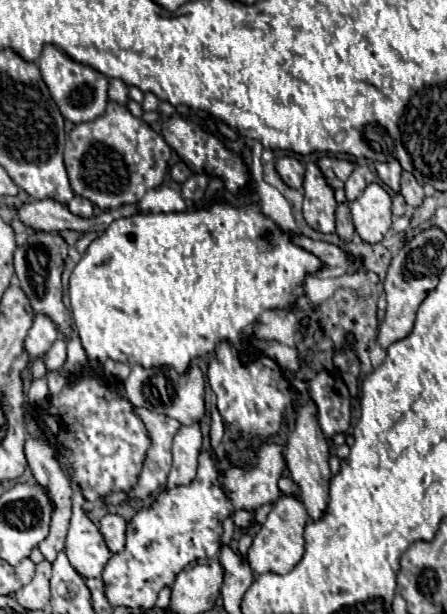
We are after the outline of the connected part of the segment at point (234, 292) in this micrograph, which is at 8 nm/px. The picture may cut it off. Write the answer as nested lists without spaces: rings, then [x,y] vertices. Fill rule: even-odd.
[[[212,204],[208,210],[196,208],[196,210],[186,210],[186,212],[170,212],[170,214],[136,214],[130,218],[120,218],[114,220],[108,230],[96,238],[90,248],[86,250],[86,256],[76,264],[76,268],[70,274],[70,306],[72,306],[72,318],[76,324],[76,330],[80,334],[82,346],[88,354],[90,360],[100,360],[104,362],[106,358],[122,362],[124,358],[130,364],[140,364],[144,368],[152,366],[172,366],[176,372],[186,372],[190,360],[198,356],[206,356],[208,352],[214,350],[214,346],[228,338],[234,346],[238,344],[240,332],[252,334],[254,332],[254,322],[260,312],[268,308],[284,308],[288,310],[290,304],[296,302],[296,298],[304,292],[302,280],[306,274],[316,272],[322,266],[322,262],[298,248],[296,244],[290,242],[288,234],[278,228],[270,218],[262,216],[258,212],[258,206],[242,206],[242,208],[232,208],[228,204]]]

